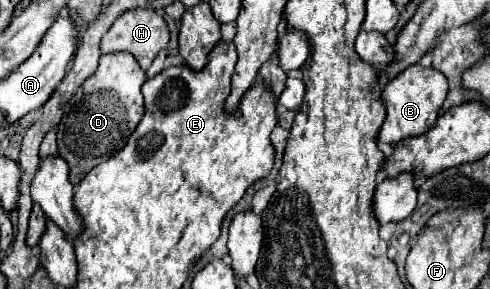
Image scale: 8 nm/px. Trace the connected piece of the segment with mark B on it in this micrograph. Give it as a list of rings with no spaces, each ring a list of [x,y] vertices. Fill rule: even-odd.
[[[413,65],[401,71],[383,89],[383,105],[387,109],[387,117],[379,129],[377,141],[395,145],[405,137],[427,133],[437,121],[445,95],[447,95],[447,79],[441,71],[431,69],[431,67],[425,69],[421,65]]]

